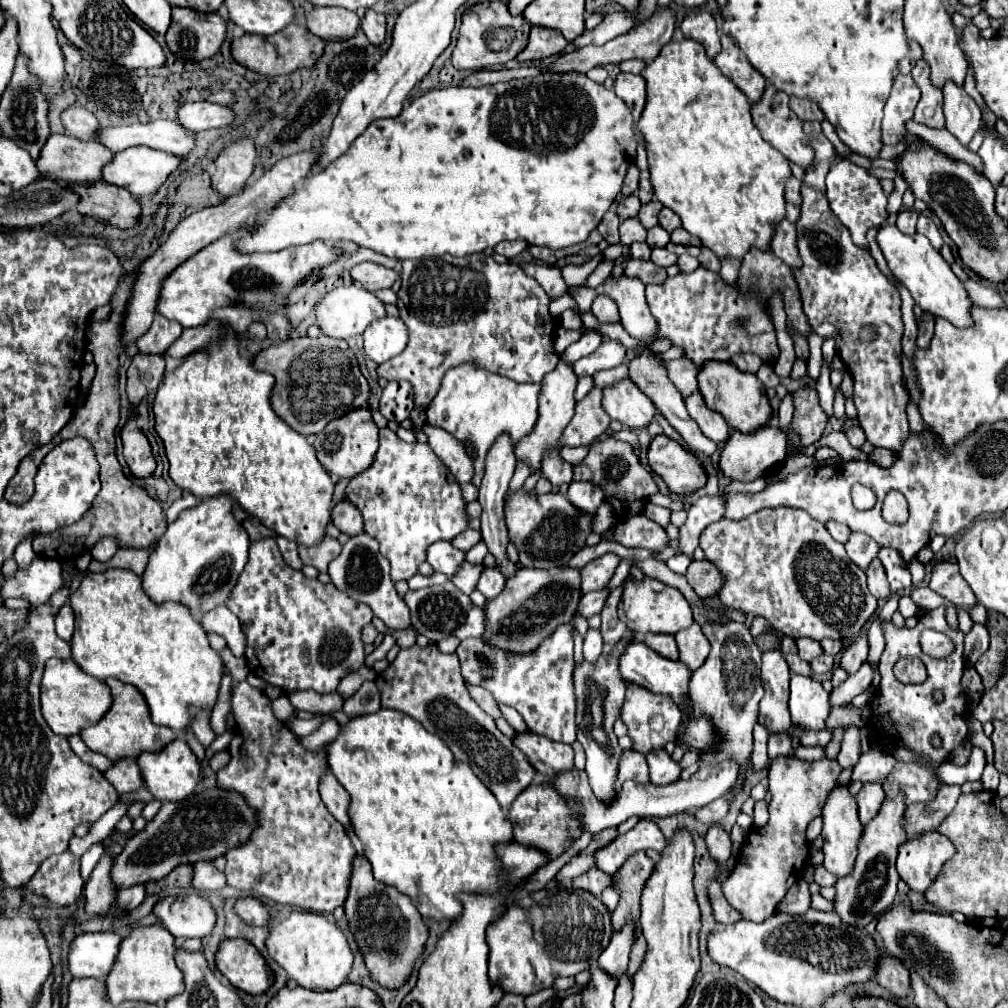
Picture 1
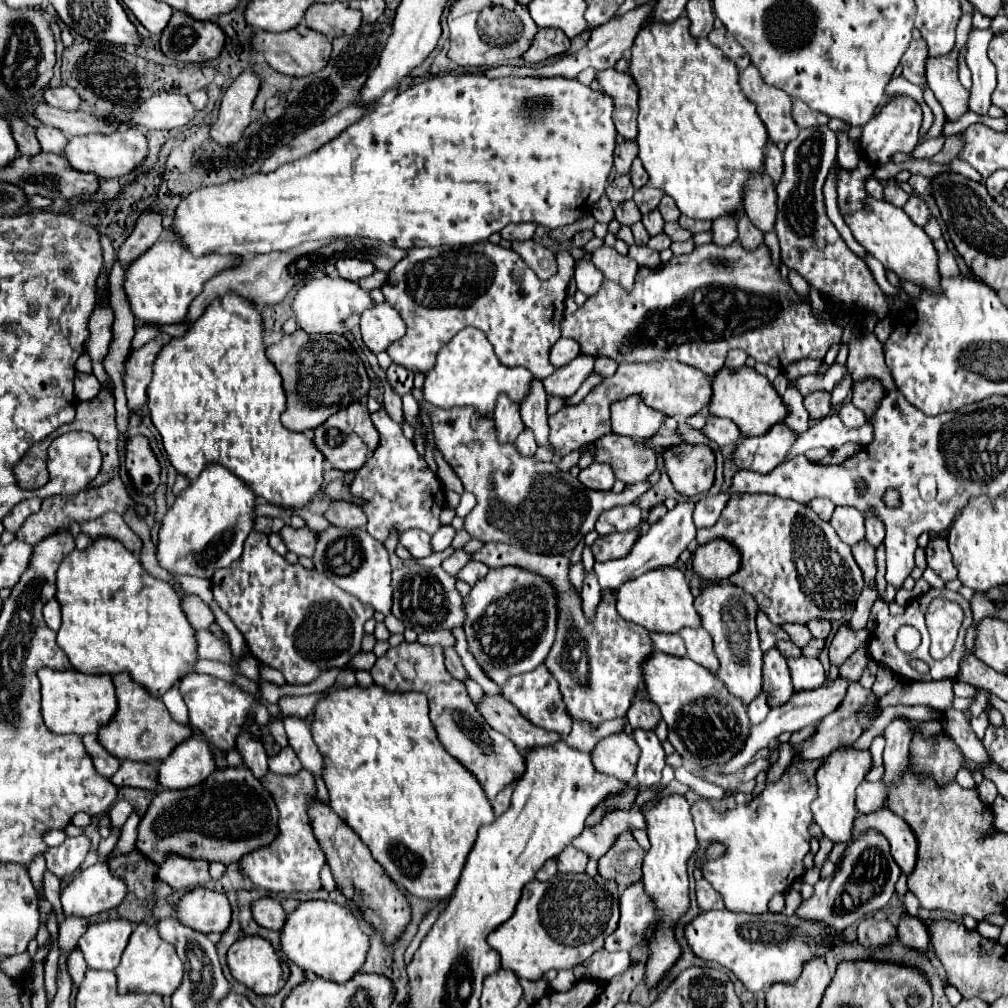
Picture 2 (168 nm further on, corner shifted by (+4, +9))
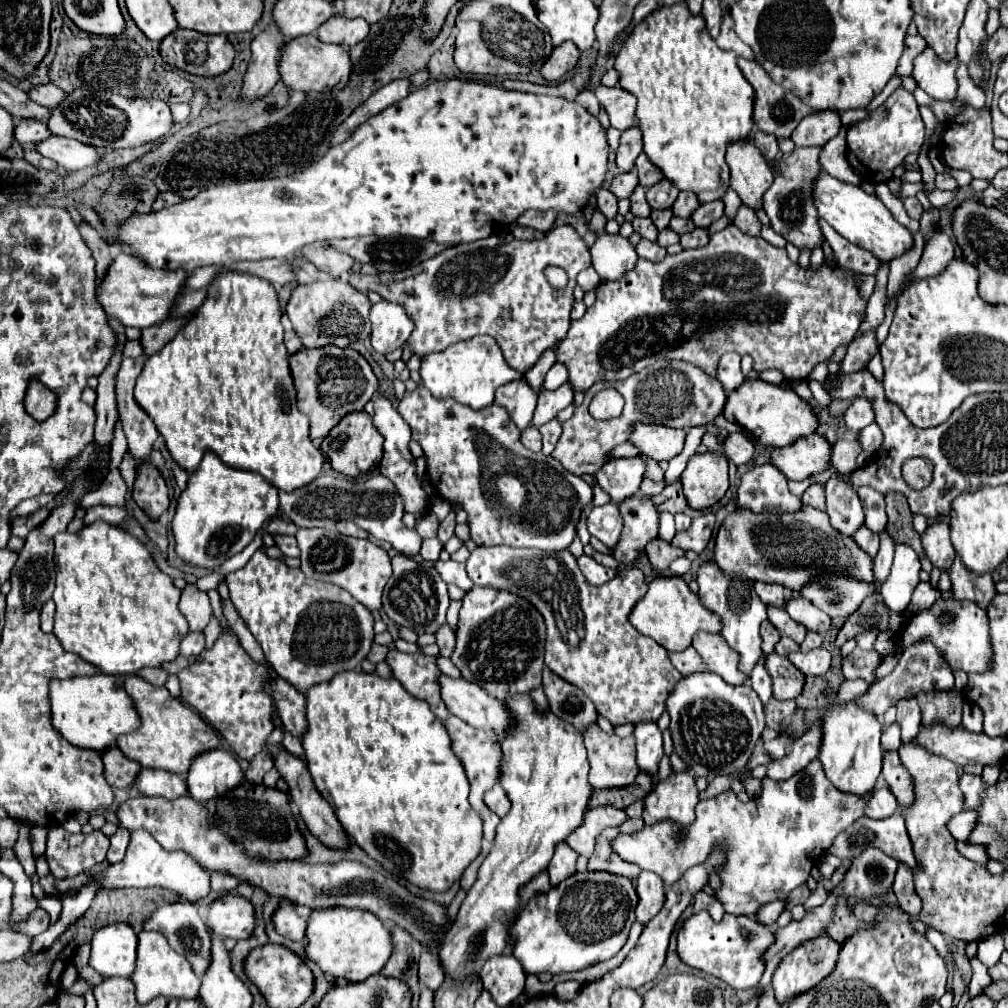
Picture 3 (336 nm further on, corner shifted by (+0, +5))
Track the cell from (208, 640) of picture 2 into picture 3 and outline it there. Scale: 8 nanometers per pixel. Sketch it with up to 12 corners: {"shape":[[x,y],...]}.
{"shape":[[188,632],[180,642],[182,656],[204,650],[204,634]]}

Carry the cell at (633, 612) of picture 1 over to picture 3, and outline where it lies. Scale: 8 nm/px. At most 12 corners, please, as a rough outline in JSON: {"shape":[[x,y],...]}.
{"shape":[[656,578],[632,626],[682,652],[698,630],[718,634],[682,578]]}

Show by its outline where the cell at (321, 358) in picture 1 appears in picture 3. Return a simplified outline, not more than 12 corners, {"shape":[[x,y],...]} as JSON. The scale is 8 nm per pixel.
{"shape":[[350,348],[290,356],[298,410],[326,438],[378,378]]}

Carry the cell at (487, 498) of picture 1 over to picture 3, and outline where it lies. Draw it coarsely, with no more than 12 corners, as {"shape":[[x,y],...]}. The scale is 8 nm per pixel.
{"shape":[[522,376],[498,388],[504,406],[520,430],[530,426],[538,394]]}

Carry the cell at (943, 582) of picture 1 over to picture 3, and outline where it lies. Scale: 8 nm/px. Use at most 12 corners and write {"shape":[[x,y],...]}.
{"shape":[[930,522],[920,536],[932,564],[946,572],[956,558],[948,522]]}

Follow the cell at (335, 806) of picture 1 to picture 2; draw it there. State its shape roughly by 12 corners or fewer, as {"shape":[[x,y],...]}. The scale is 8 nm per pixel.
{"shape":[[288,716],[284,728],[302,766],[322,776],[320,756],[310,726]]}

